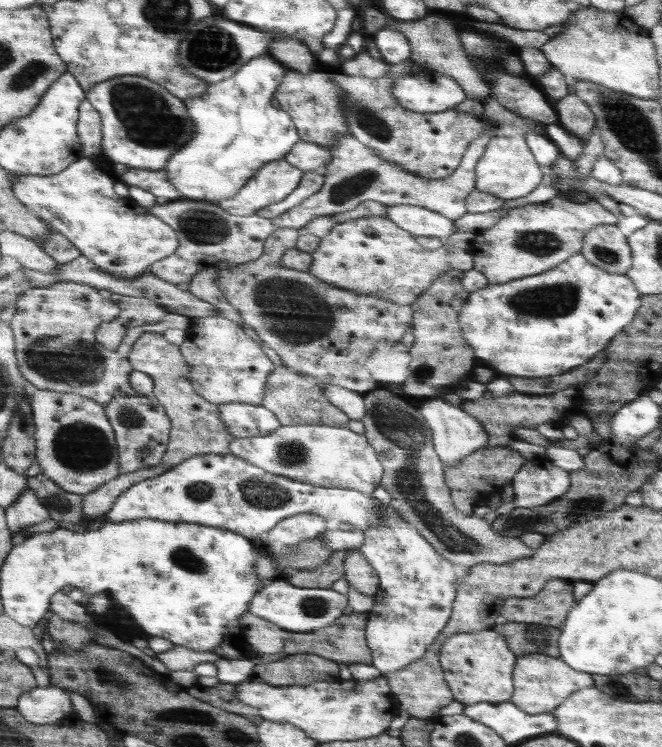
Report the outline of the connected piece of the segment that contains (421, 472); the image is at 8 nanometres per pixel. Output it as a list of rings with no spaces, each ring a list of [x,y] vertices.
[[[380,386],[364,394],[363,398],[366,408],[366,416],[361,420],[365,426],[363,435],[374,447],[383,466],[380,486],[388,490],[388,494],[392,496],[391,503],[400,516],[412,527],[416,527],[421,536],[438,551],[438,554],[446,557],[452,564],[461,564],[469,568],[480,563],[502,564],[530,558],[530,554],[534,552],[533,548],[526,546],[519,539],[499,536],[484,518],[473,514],[468,515],[454,506],[450,489],[445,481],[442,461],[433,447],[432,431],[428,428],[419,409],[410,406],[402,396],[393,394],[389,388]]]

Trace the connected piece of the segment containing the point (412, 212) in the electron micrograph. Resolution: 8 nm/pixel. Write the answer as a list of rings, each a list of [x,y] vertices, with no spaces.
[[[394,205],[386,209],[386,218],[389,218],[402,230],[410,232],[415,238],[436,237],[443,240],[456,233],[454,221],[442,214],[416,205]]]

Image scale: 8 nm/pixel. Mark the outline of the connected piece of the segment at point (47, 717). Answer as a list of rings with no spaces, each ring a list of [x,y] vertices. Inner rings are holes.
[[[58,686],[33,688],[17,702],[20,714],[34,724],[52,724],[73,712],[70,696]]]

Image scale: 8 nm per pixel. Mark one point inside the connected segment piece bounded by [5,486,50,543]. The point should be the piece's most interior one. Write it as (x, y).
(27, 510)

